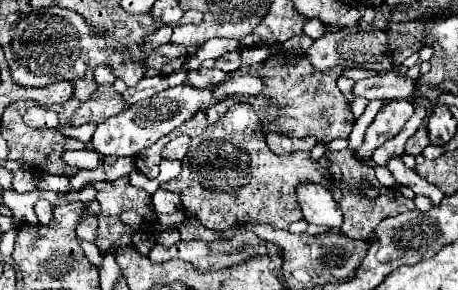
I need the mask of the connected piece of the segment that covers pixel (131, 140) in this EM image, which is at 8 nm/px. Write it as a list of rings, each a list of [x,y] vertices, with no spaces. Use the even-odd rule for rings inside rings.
[[[239,67],[235,71],[229,73],[229,77],[213,87],[193,87],[187,83],[181,83],[177,87],[169,87],[161,93],[155,93],[151,99],[147,101],[137,102],[130,105],[127,109],[121,111],[119,115],[113,115],[109,119],[105,119],[101,125],[97,125],[95,133],[93,133],[93,149],[101,155],[137,155],[141,153],[145,147],[151,147],[157,139],[169,135],[173,129],[181,127],[185,121],[189,121],[197,111],[207,111],[209,107],[217,105],[219,101],[223,101],[229,95],[235,93],[245,93],[245,95],[257,95],[263,89],[263,79],[259,79],[259,75],[255,73],[255,69],[245,69]]]

